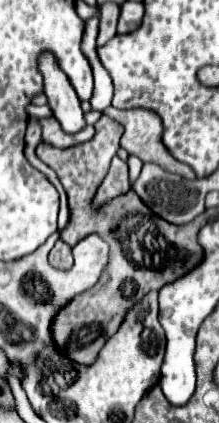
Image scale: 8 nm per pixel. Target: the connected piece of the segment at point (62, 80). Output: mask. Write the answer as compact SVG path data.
M42 52L42 56L38 56L38 70L44 78L44 94L48 98L48 106L54 118L60 122L62 130L74 134L84 128L86 122L80 100L68 76L58 68L58 62L54 60L54 56L50 56L50 52Z

